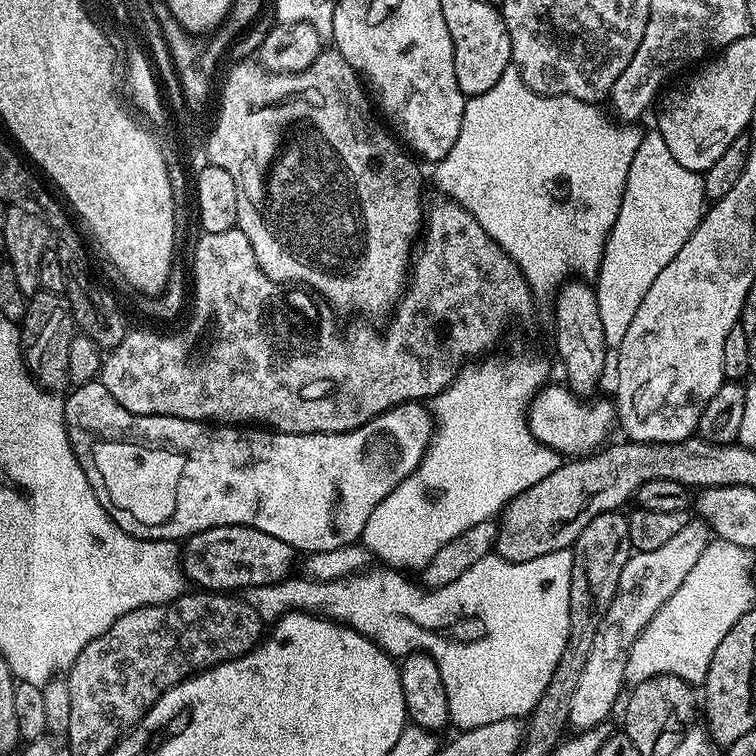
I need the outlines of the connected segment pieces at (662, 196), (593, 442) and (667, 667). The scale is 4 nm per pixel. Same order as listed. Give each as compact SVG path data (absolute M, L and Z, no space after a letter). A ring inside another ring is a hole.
M645 131L634 154L634 162L630 162L630 174L626 178L622 206L604 244L603 260L594 282L603 338L610 348L623 345L628 326L634 320L642 299L654 284L654 279L665 269L663 266L642 266L642 254L646 254L646 234L694 234L705 215L704 176L695 167L678 162L674 154L670 154L670 146L662 139L659 131Z
M544 385L528 408L528 428L540 444L568 458L583 458L603 447L611 428L618 417L616 405L608 397L583 398L576 395L567 385Z
M713 539L673 596L657 610L625 658L624 679L635 686L655 676L676 676L689 686L703 685L718 642L742 618L752 596L753 549Z

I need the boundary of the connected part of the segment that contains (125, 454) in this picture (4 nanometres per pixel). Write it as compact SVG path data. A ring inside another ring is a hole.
M99 382L78 384L67 393L64 400L64 425L68 431L68 441L108 517L122 529L140 540L170 540L183 541L198 532L205 532L218 526L246 526L257 528L266 534L274 534L274 538L282 538L297 553L311 554L314 552L329 552L347 544L355 544L363 537L366 518L374 514L374 506L382 502L393 492L410 473L420 465L428 443L432 440L434 421L432 413L420 402L405 402L398 404L388 411L366 421L363 426L352 432L277 432L272 430L257 430L248 426L241 430L236 426L213 426L199 420L183 420L173 416L139 416L126 406L114 402L114 394L106 390L106 386Z

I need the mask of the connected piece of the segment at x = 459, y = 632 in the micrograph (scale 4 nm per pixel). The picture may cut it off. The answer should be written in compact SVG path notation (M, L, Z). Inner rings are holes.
M572 548L554 550L550 554L542 554L530 562L510 562L501 560L495 554L489 554L472 566L460 578L455 578L449 585L440 587L440 596L432 600L432 608L436 608L436 616L444 620L444 628L452 628L452 640L428 640L432 648L436 648L436 665L440 671L440 681L442 686L446 686L446 698L449 700L449 714L451 723L457 724L457 729L465 730L480 727L486 723L499 722L502 719L524 718L534 711L536 703L544 697L549 690L551 675L554 674L558 660L566 650L568 645L568 635L570 634L570 578L572 577Z

